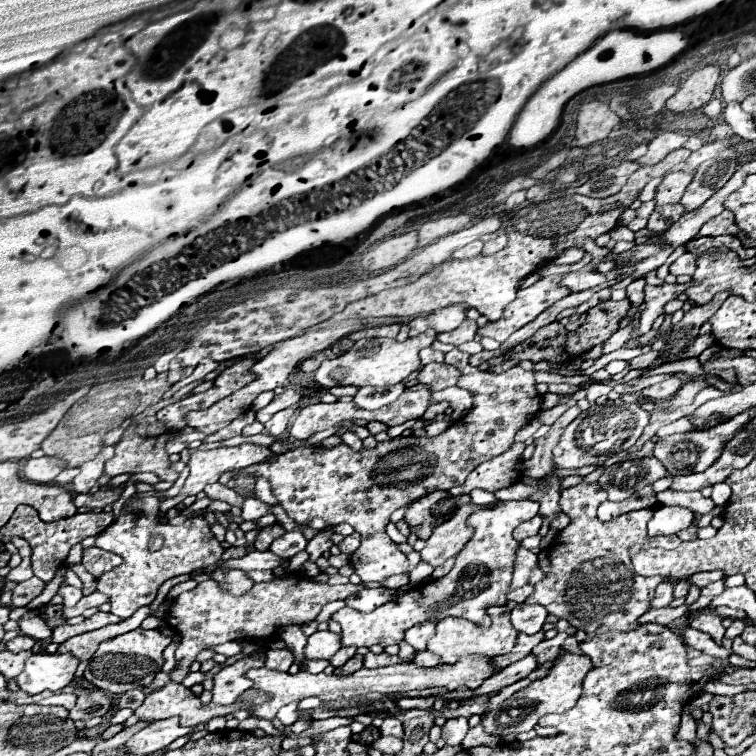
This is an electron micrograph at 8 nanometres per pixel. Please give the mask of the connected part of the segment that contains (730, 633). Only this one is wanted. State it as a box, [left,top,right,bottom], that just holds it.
[722,620,746,648]

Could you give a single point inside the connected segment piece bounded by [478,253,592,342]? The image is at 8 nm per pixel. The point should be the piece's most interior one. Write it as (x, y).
(529, 303)

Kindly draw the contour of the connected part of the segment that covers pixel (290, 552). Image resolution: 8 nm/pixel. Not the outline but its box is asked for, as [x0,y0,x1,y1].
[270,532,308,560]

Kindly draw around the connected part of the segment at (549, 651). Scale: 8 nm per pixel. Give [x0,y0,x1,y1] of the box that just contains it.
[532,633,567,666]

